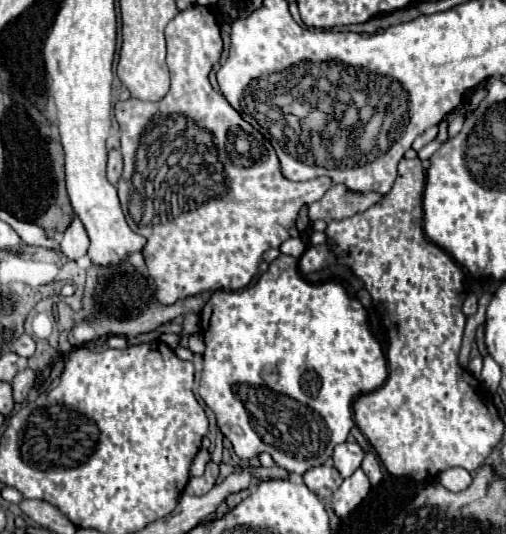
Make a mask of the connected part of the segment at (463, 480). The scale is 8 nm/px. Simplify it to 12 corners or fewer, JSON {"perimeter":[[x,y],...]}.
{"perimeter":[[461,467],[447,469],[439,483],[449,491],[463,491],[473,481]]}

